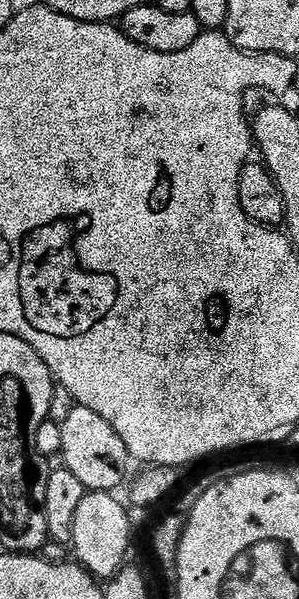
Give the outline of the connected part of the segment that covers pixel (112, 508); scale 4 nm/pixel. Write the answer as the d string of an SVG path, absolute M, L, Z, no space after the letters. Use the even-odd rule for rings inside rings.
M86 491L79 511L75 514L72 555L76 563L101 582L112 580L115 573L126 567L125 555L129 552L129 539L133 536L133 528L129 525L130 509L124 503L121 505L115 497L113 492Z

